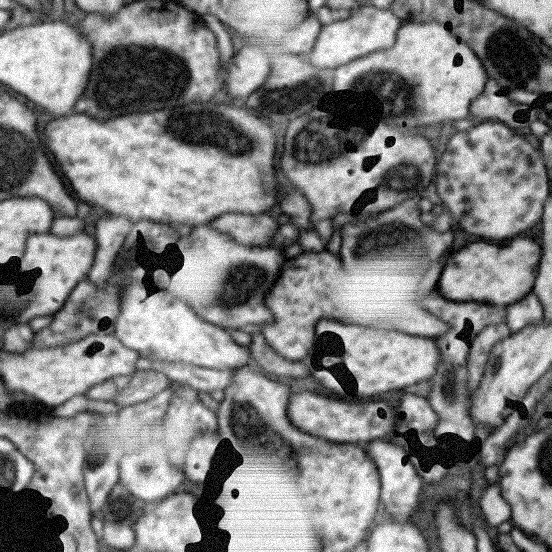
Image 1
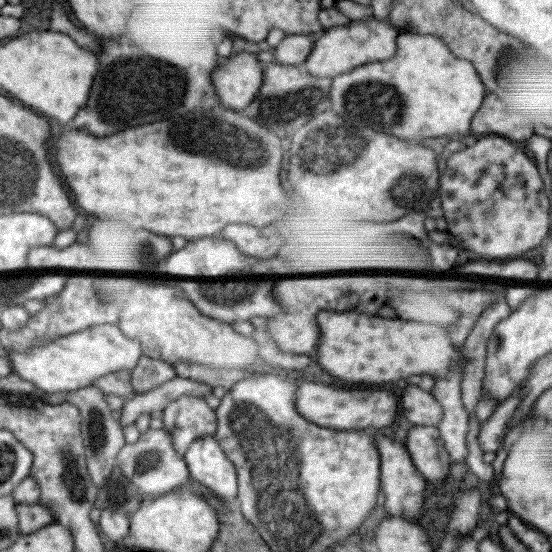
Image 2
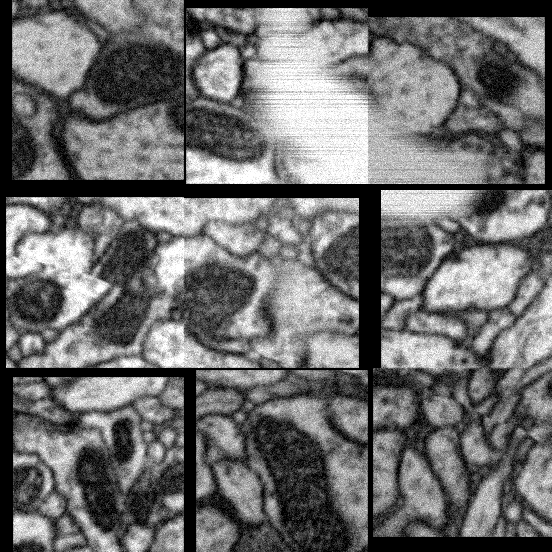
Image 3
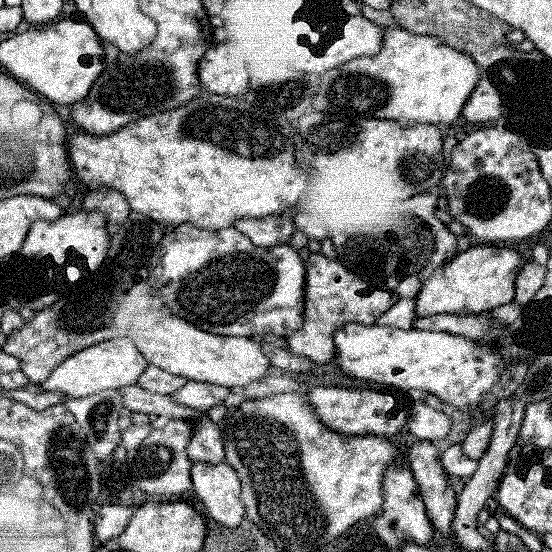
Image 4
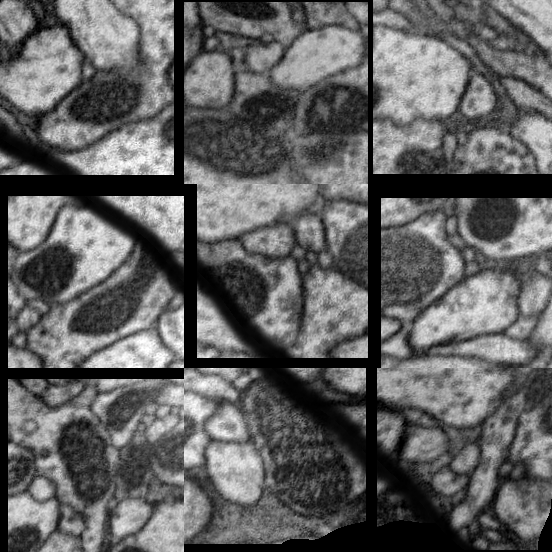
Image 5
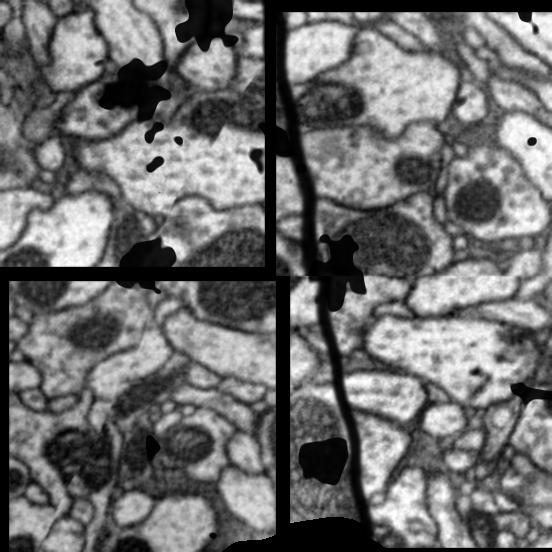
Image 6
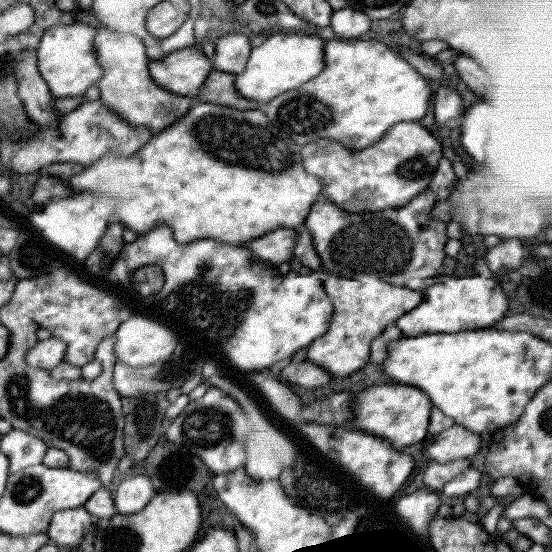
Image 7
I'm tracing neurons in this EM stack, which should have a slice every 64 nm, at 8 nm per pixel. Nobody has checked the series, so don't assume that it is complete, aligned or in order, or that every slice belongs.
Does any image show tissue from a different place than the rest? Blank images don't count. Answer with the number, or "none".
none

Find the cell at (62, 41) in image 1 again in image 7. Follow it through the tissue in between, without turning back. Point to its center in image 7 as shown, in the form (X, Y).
(66, 60)

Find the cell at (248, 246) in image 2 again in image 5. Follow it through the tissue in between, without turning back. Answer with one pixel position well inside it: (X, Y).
(278, 240)

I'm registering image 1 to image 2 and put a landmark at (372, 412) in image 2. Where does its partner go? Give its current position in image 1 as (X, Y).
(373, 422)

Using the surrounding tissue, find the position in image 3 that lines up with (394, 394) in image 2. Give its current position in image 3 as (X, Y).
(413, 394)

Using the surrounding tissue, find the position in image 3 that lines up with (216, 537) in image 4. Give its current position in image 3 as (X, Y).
(241, 544)

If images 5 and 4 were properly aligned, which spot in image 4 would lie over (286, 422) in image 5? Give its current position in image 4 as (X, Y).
(266, 456)

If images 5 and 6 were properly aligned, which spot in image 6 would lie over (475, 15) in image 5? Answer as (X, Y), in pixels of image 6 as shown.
(470, 23)

